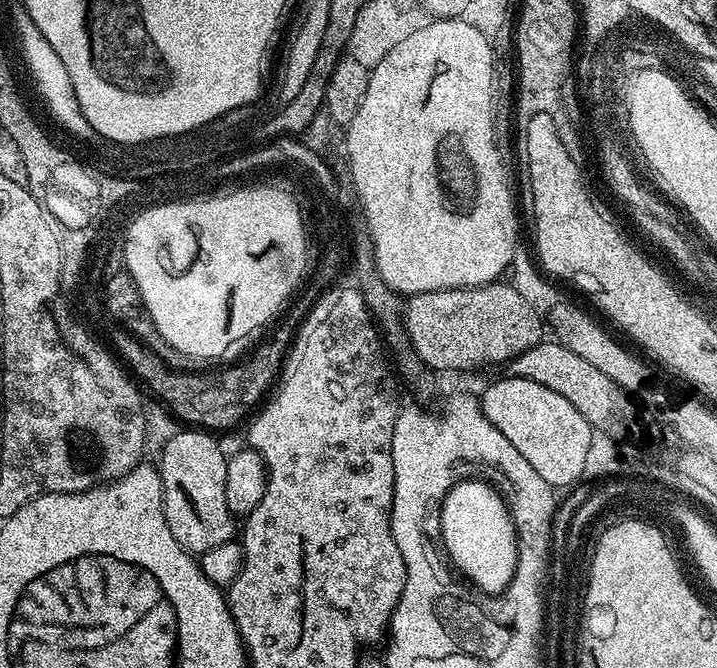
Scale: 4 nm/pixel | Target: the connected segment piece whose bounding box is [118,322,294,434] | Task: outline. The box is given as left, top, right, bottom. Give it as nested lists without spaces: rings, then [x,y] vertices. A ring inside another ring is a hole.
[[[287,322],[281,323],[281,328],[276,328],[274,335],[280,339],[280,344],[273,344],[270,338],[265,339],[261,348],[249,360],[244,360],[241,364],[232,364],[229,368],[220,368],[217,372],[214,372],[215,370],[181,371],[172,368],[158,353],[152,352],[139,337],[128,330],[124,330],[120,336],[118,356],[126,365],[127,371],[176,420],[184,424],[186,422],[188,424],[185,425],[196,430],[211,430],[220,434],[223,428],[232,428],[244,415],[247,417],[269,395],[294,339],[294,328]]]

